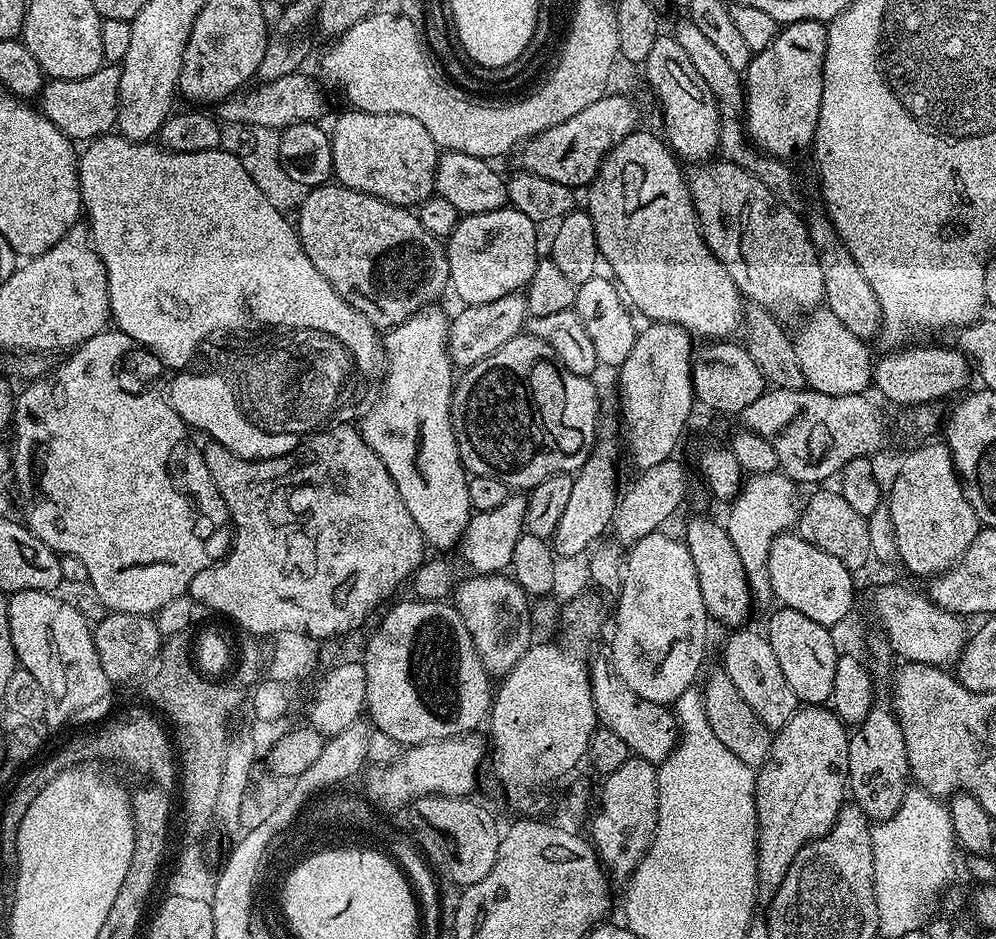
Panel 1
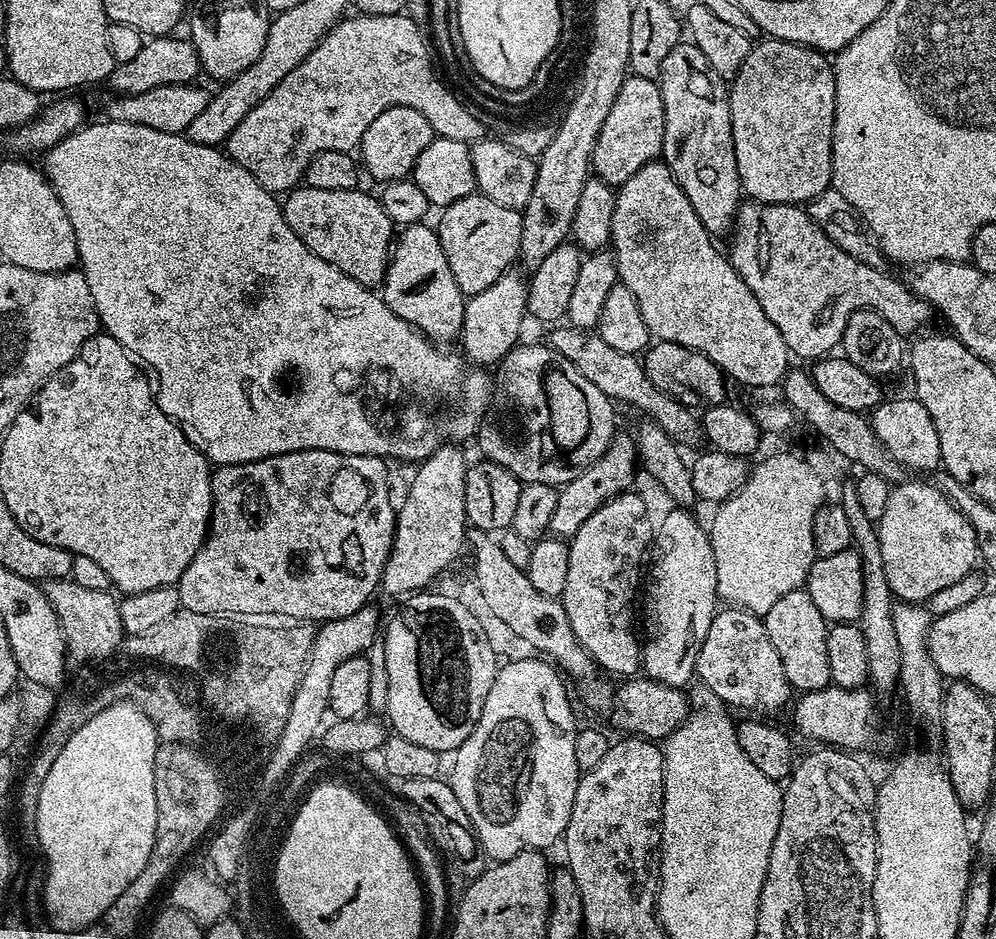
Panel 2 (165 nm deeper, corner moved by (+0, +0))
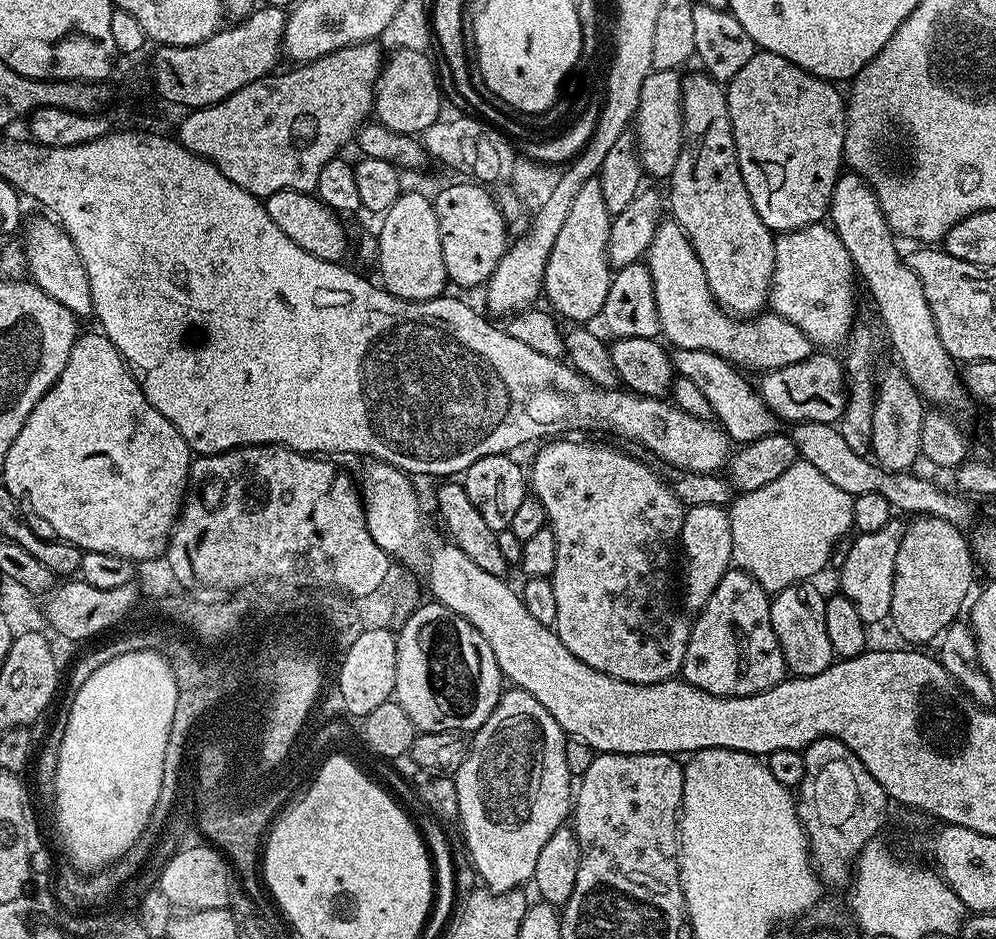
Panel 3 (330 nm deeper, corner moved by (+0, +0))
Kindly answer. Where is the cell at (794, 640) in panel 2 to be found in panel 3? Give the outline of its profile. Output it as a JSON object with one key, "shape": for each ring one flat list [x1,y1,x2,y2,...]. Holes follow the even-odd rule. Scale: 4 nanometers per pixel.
{"shape":[[792,584,771,597,770,622,774,626,774,634,778,634,784,662,792,676,822,674,822,670,834,663,830,633,826,631,826,596,825,593,820,593,814,584]]}

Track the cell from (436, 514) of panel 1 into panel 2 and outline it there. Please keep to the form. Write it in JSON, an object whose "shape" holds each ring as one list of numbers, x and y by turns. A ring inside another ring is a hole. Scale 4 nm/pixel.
{"shape":[[427,223,407,225,404,232,395,237,390,253,387,274,380,290,380,295,391,312,419,329,430,340,443,344,448,340,455,341,459,335,462,322,465,320,465,294,454,280,446,254,442,250,439,231,435,227,427,228]]}

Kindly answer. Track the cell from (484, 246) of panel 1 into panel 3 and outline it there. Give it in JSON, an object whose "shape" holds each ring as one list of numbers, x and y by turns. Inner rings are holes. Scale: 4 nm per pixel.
{"shape":[[475,182,448,184,434,196,438,234,442,238,442,257,447,279,461,290,487,285,504,249,510,243,510,231,504,222,497,199,489,189]]}

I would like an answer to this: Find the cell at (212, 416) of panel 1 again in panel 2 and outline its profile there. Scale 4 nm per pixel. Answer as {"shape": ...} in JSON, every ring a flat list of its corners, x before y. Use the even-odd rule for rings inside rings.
{"shape":[[105,119,103,123,85,123,84,127,79,128,74,134,62,138,62,142,58,142,54,147,49,148,42,156,42,159,44,159,42,171,50,182,54,194,58,194,62,206,66,206,66,214,70,217,70,226,74,226,74,238,78,246,78,268,79,271,84,273,86,286,90,286,90,298,94,298,94,306,100,319,101,329,107,335,113,336,126,351,132,353,137,361,143,362,149,369,152,367,156,371,154,380,158,385,158,391,156,392,158,406,170,419,175,420,181,428,187,431,189,442,195,448,199,448,202,455,209,462,216,466,221,464,245,464,251,460,265,460,271,456,286,454,287,452,297,452,298,450,334,450,342,454,379,456,387,458,389,461,413,460,413,462,419,462,425,460,430,454,434,454,434,450,441,448,445,442,464,442,460,440,468,440,471,436,473,439,479,433,482,425,485,423,486,417,489,415,490,405,494,400,494,384,490,379,489,373,487,376,484,373,487,371,483,367,469,366,466,363,465,357,459,351,456,351,457,353,439,352,438,349,440,348,432,340,427,338,423,332,420,332,417,328,413,328,411,324,407,324,402,318,395,316,387,308,383,297,373,291,371,287,359,284,354,278,350,278,345,272,338,270,338,266,334,266,330,262,318,258,318,254,314,254,310,250,310,246,306,246,306,242,302,242,302,238,298,238,298,234,294,234,294,230,290,230,290,226,284,217,284,209,281,201,273,193,267,192,258,182,258,178,254,178,254,174,250,174,250,170,238,166,238,162,234,162,219,147,211,148,210,146,195,144,194,142,190,142,187,135,184,134,150,130,150,126,134,126,130,122,114,122,110,119]]}

